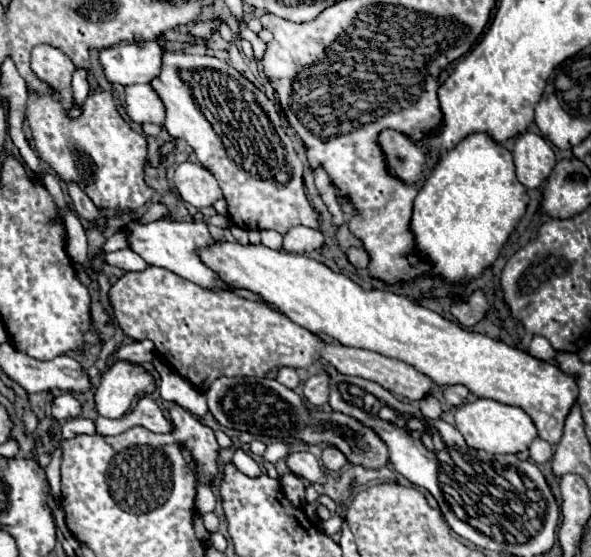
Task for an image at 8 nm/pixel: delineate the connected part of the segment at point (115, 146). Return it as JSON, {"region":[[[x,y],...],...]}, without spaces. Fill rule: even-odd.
{"region":[[[40,44],[32,50],[30,68],[34,76],[52,88],[52,94],[28,92],[26,118],[30,122],[38,156],[66,182],[76,182],[86,196],[98,208],[114,208],[134,212],[148,204],[156,190],[144,182],[144,166],[148,156],[146,138],[130,128],[120,116],[118,106],[110,92],[92,90],[82,102],[82,114],[70,118],[68,112],[74,106],[72,96],[72,60],[56,46]]]}

